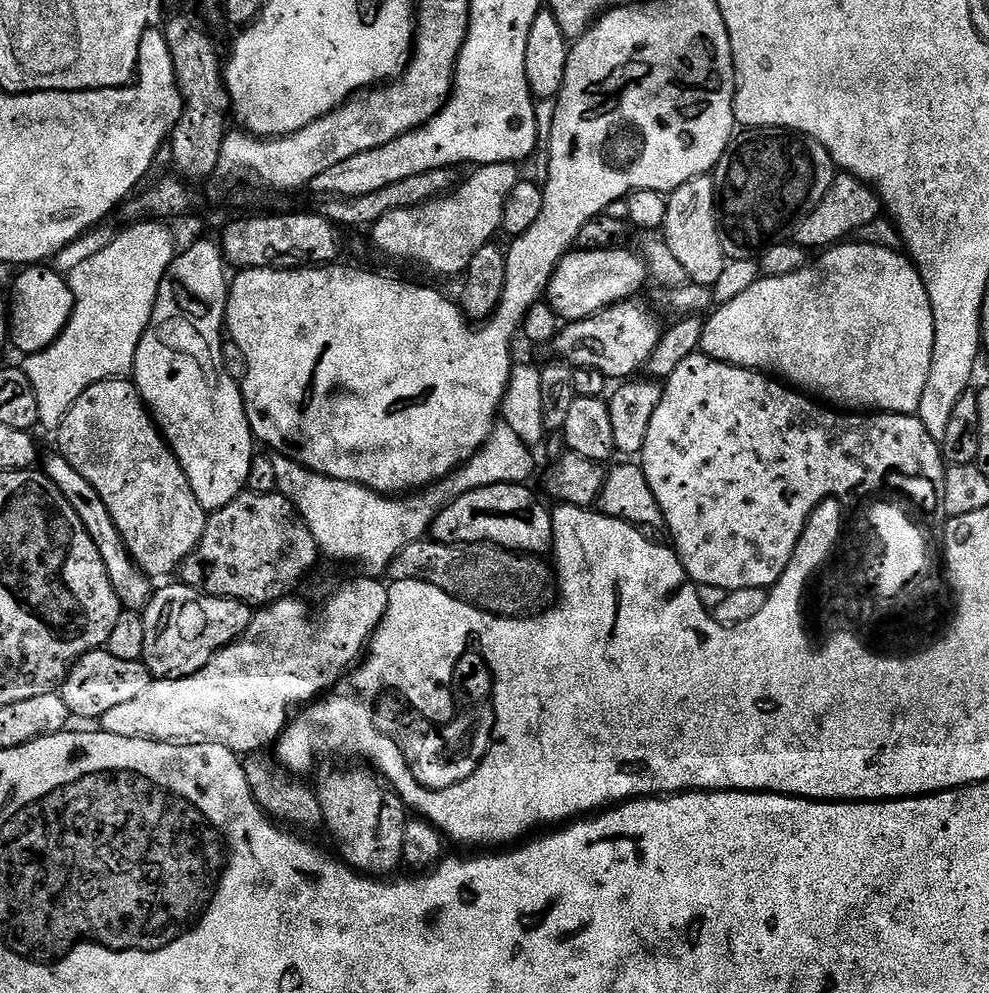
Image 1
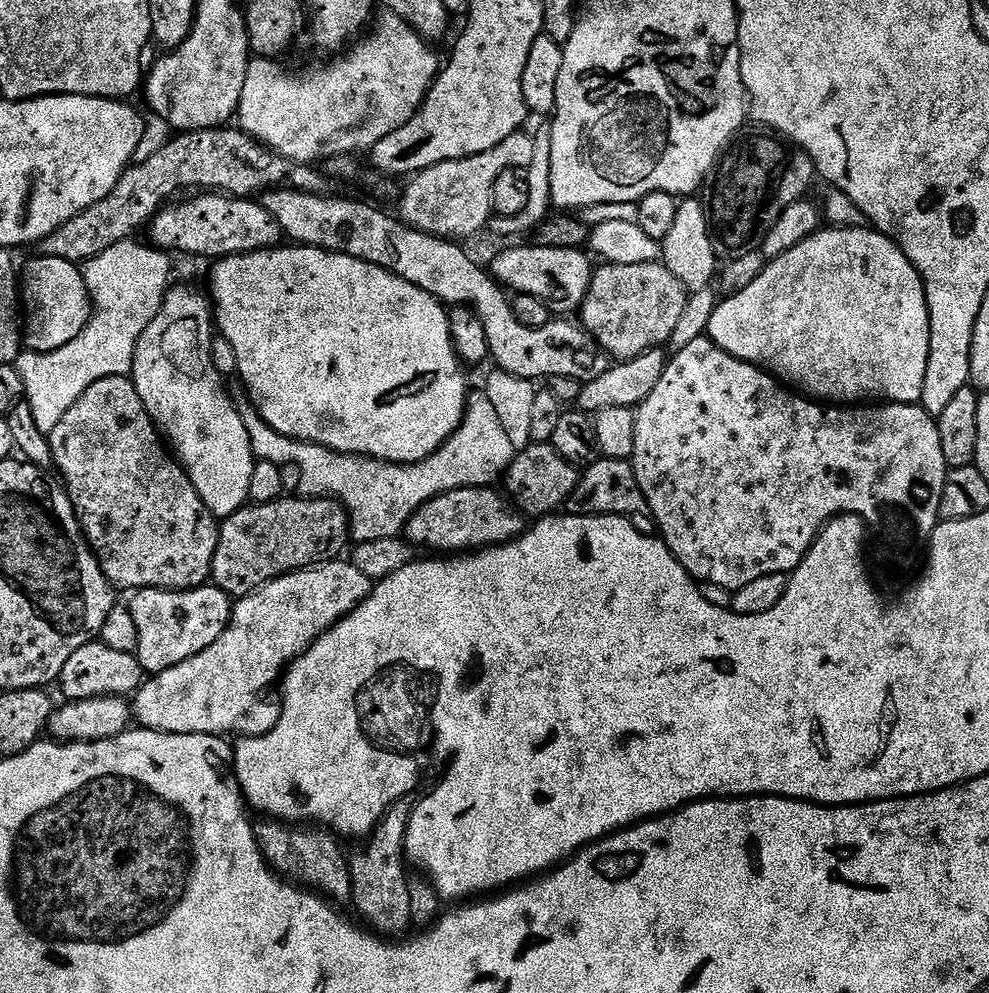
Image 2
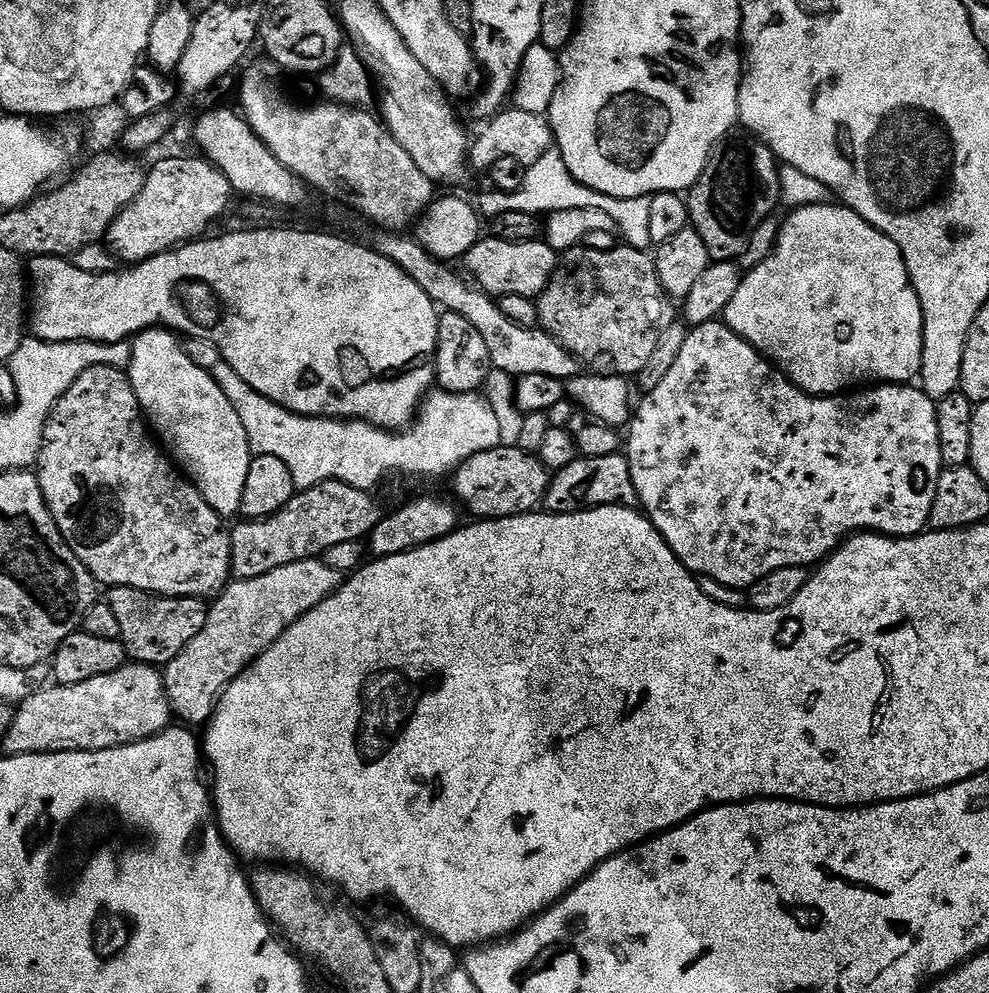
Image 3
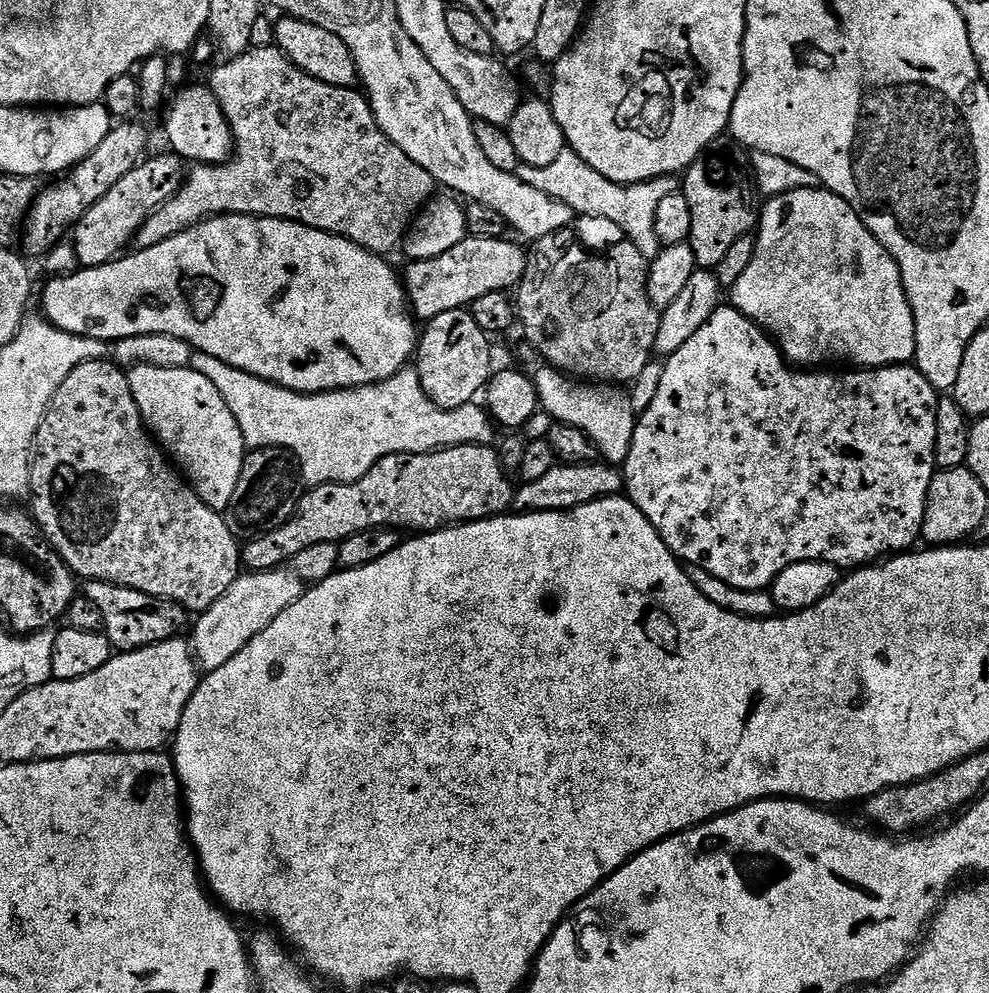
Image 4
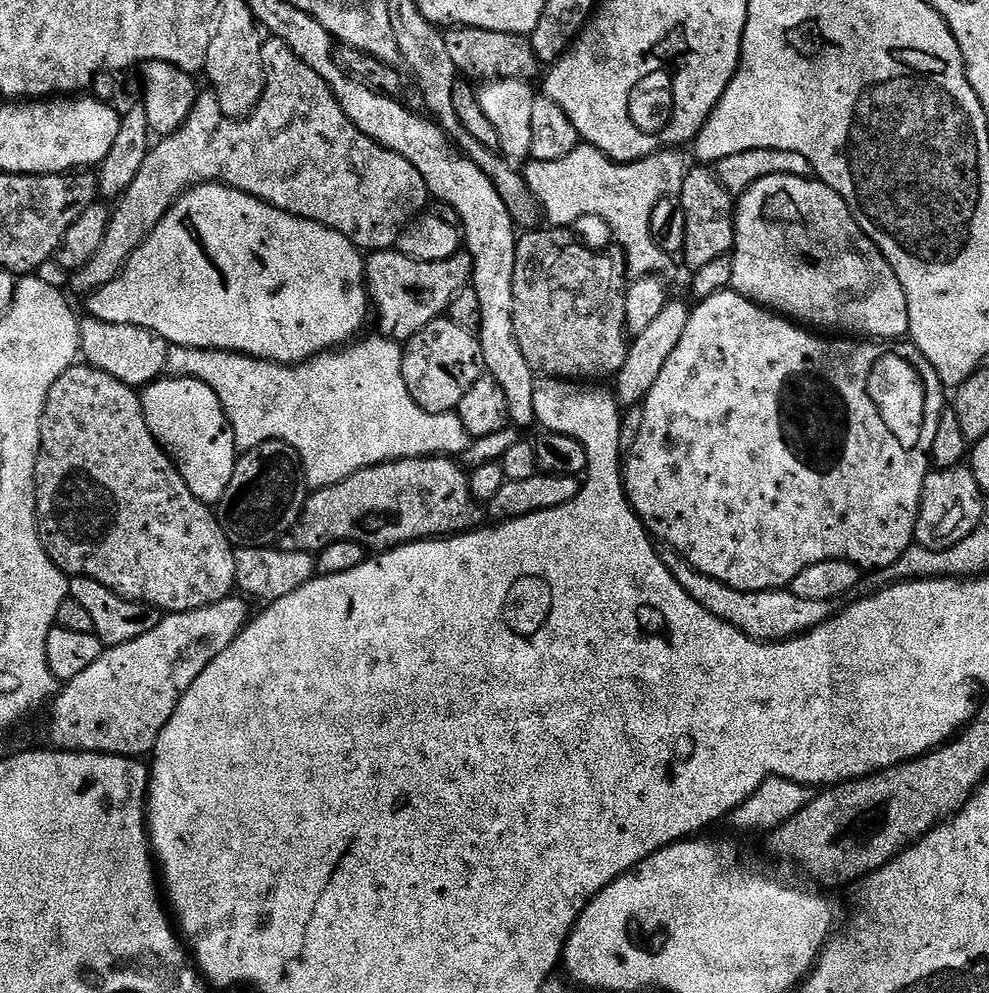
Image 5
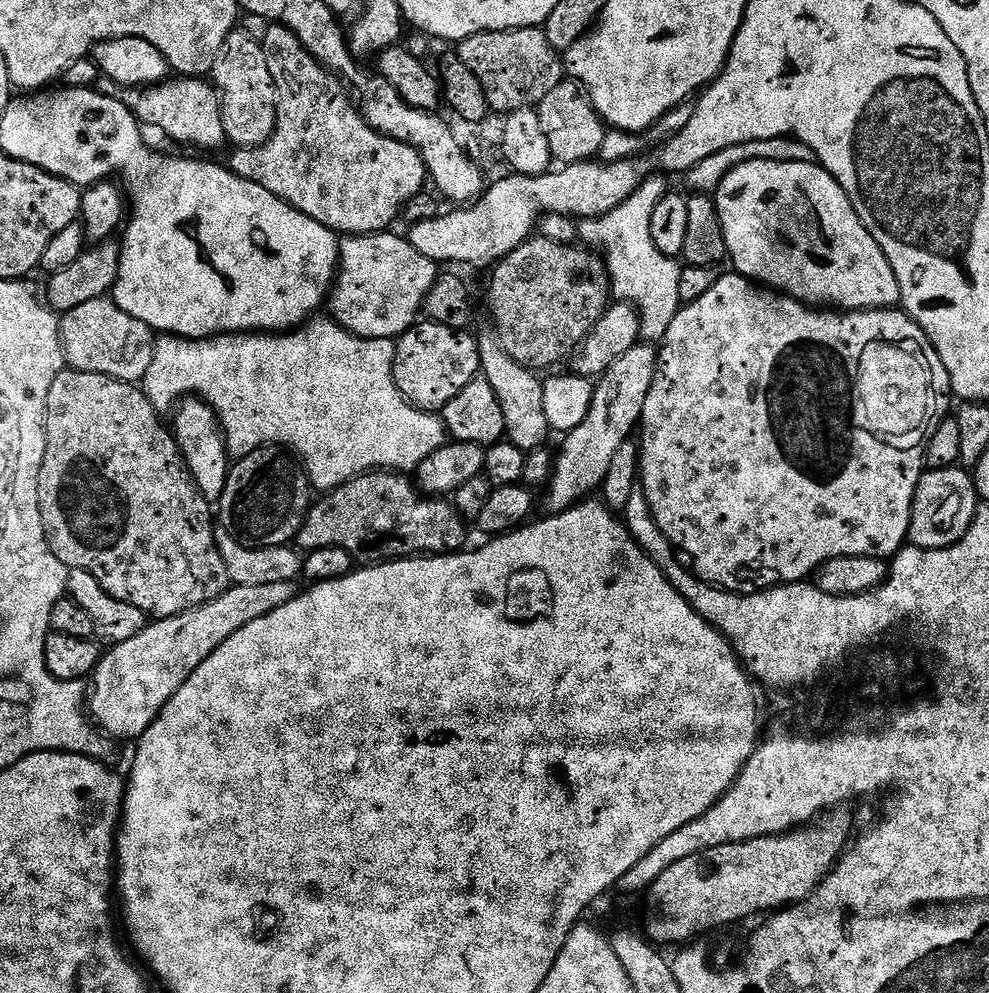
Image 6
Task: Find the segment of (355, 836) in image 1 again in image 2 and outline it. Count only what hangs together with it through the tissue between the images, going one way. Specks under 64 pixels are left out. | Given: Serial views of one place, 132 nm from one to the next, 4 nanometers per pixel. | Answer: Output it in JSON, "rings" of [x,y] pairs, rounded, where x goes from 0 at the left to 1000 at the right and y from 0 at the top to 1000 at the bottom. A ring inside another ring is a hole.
{"rings":[[[420,801],[398,807],[375,842],[365,849],[368,851],[360,859],[355,859],[352,867],[352,875],[356,881],[355,913],[360,913],[359,921],[375,938],[389,945],[407,944],[418,934],[413,891],[415,878],[414,875],[408,875],[408,870],[411,871],[408,849],[413,843],[413,826],[417,823],[422,809]]]}

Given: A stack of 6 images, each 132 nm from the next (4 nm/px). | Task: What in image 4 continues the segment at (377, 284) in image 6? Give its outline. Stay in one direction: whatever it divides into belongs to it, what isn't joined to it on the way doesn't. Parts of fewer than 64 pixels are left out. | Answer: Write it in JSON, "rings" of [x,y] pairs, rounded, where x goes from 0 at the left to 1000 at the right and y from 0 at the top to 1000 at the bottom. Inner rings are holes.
{"rings":[[[470,237],[468,240],[462,241],[460,248],[454,254],[443,256],[443,260],[416,263],[412,267],[414,270],[406,274],[406,285],[410,294],[413,295],[413,305],[420,321],[432,324],[443,320],[443,316],[451,316],[451,312],[473,310],[483,300],[488,300],[490,296],[521,291],[530,278],[533,263],[531,251],[517,246],[514,240],[501,242],[499,240]]]}

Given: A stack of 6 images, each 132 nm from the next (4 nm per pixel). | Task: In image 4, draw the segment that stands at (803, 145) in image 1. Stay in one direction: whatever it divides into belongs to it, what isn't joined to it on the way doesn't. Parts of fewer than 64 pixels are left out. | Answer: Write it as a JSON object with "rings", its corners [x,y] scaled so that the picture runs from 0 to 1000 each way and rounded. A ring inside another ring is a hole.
{"rings":[[[729,139],[720,144],[705,161],[691,174],[690,192],[694,203],[698,203],[698,236],[696,242],[702,252],[704,269],[708,272],[723,272],[730,259],[746,244],[746,240],[757,237],[765,229],[768,209],[764,205],[765,190],[758,180],[758,157],[749,146],[739,139]]]}

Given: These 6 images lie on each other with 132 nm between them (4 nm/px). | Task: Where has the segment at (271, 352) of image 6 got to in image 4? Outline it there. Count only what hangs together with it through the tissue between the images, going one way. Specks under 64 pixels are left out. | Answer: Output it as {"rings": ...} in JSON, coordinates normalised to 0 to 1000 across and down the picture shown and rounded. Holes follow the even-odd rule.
{"rings":[[[207,354],[197,355],[196,370],[200,377],[216,385],[220,397],[224,397],[224,405],[233,409],[233,417],[237,417],[241,433],[245,433],[248,452],[290,451],[303,464],[303,474],[311,489],[353,487],[369,479],[383,463],[394,457],[439,455],[442,451],[457,451],[461,447],[497,447],[503,442],[499,424],[486,408],[484,411],[484,406],[478,405],[454,415],[439,409],[427,393],[427,385],[417,369],[410,369],[405,375],[384,387],[313,396],[289,393],[257,377],[229,369],[229,365],[212,361],[212,356]]]}

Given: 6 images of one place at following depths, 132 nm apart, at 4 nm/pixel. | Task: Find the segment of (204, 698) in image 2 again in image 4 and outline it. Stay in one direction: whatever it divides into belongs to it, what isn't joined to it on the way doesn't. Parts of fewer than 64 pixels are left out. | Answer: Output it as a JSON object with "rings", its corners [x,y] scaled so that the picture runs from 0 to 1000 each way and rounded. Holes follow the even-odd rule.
{"rings":[[[294,574],[248,575],[239,583],[237,590],[233,590],[233,594],[229,594],[229,598],[224,598],[224,602],[216,606],[216,610],[201,617],[199,624],[202,625],[199,626],[198,633],[196,628],[194,640],[192,639],[199,670],[207,678],[220,675],[220,671],[229,671],[229,667],[233,667],[233,663],[237,663],[237,659],[241,659],[241,655],[245,655],[245,651],[253,647],[253,642],[265,638],[265,634],[269,634],[269,630],[273,630],[273,626],[277,626],[277,622],[281,622],[285,614],[297,610],[297,606],[305,602],[308,594],[307,585],[302,584]]]}

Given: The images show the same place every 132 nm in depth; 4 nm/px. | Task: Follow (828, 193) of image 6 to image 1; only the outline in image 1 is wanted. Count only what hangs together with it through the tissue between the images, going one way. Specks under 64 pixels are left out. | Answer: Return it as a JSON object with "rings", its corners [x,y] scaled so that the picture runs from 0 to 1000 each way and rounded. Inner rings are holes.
{"rings":[[[850,244],[836,252],[830,253],[829,258],[808,270],[803,276],[765,280],[758,292],[750,292],[742,304],[727,307],[720,319],[715,319],[712,327],[712,339],[708,349],[713,359],[720,359],[734,367],[742,367],[746,371],[754,371],[771,375],[804,394],[837,409],[856,413],[861,417],[889,417],[891,415],[913,415],[926,417],[930,413],[932,393],[936,393],[936,385],[940,381],[940,365],[944,356],[944,316],[940,308],[940,300],[936,296],[936,288],[930,279],[930,271],[922,265],[917,257],[909,253],[893,251],[892,248],[874,247],[865,244]]]}

